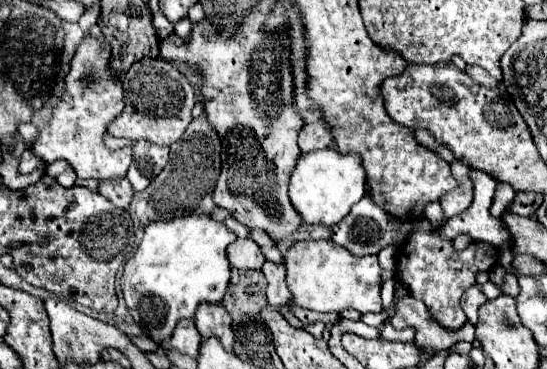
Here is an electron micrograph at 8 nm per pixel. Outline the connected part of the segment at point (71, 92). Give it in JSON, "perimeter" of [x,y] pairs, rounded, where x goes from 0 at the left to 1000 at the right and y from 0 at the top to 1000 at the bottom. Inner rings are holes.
{"perimeter":[[[159,95],[137,154],[130,160],[130,192],[119,209],[119,252],[108,285],[97,295],[97,317],[71,355],[71,377],[60,393],[60,415],[75,425],[82,442],[101,442],[119,431],[148,485],[177,485],[177,491],[207,491],[225,485],[239,436],[243,404],[225,398],[214,409],[199,409],[188,393],[188,366],[196,360],[196,339],[225,301],[225,241],[214,209],[199,198],[199,117],[181,117],[174,100]]]}

